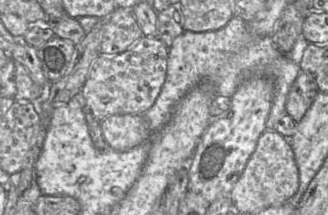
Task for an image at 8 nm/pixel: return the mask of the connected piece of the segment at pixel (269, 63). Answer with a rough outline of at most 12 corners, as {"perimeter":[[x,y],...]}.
{"perimeter":[[234,16],[184,31],[144,116],[152,134],[206,84],[232,97],[246,79],[274,84],[266,125],[287,113],[300,64]]}

